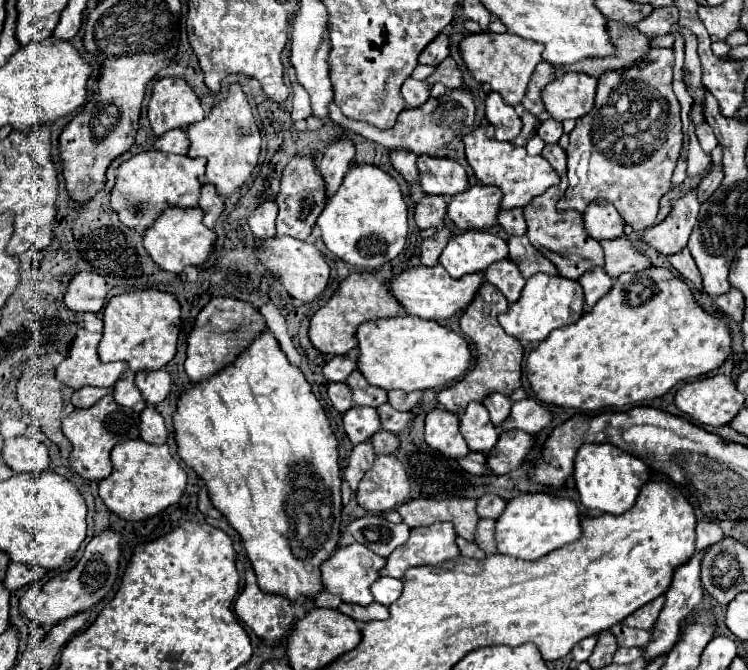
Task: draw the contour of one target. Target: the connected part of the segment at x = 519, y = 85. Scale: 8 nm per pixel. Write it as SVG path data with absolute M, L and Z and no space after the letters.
M486 31L486 33L476 33L476 35L466 35L460 41L460 51L462 51L462 59L464 59L466 67L472 71L474 79L478 79L480 83L488 83L492 87L492 91L502 93L504 101L512 107L522 103L530 77L532 77L532 71L542 61L540 43L526 41L512 33L498 35L498 33Z

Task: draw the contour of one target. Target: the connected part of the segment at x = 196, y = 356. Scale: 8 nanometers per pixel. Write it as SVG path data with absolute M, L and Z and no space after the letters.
M232 297L210 299L208 305L198 313L194 329L188 335L188 357L184 369L186 375L190 377L190 383L200 383L204 379L210 379L212 375L228 367L238 357L238 353L248 349L254 337L262 335L264 331L266 331L266 321L252 303Z

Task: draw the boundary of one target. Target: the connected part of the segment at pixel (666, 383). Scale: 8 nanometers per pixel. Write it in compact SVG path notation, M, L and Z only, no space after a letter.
M648 267L640 273L620 275L612 291L584 313L580 321L552 331L552 335L528 355L526 375L540 401L558 407L596 411L602 407L624 407L662 397L678 381L700 377L722 367L730 353L732 331L728 323L698 305L688 283L670 269Z

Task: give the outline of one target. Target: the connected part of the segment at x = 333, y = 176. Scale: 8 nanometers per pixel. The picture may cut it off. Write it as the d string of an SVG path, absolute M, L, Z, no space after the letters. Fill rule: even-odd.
M342 139L342 141L326 147L324 157L318 163L320 175L324 177L324 183L326 183L326 199L330 199L338 191L346 171L352 165L354 153L356 151L354 151L354 145L350 139Z

